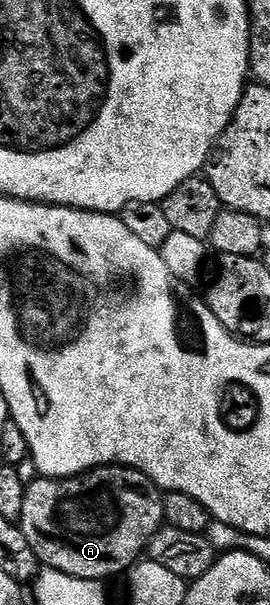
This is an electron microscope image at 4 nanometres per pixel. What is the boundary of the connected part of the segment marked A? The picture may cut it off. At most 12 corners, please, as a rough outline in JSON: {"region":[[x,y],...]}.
{"region":[[142,471],[37,476],[18,524],[41,566],[127,574],[165,524]]}

